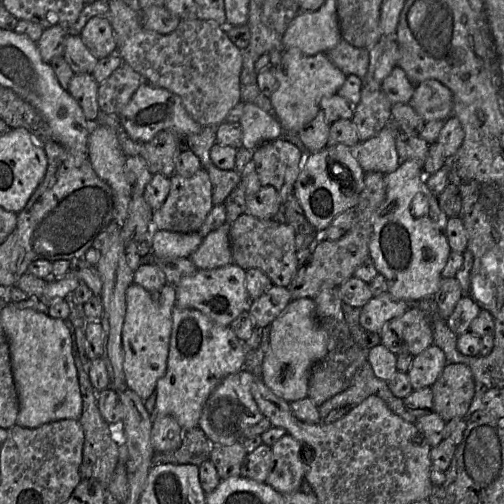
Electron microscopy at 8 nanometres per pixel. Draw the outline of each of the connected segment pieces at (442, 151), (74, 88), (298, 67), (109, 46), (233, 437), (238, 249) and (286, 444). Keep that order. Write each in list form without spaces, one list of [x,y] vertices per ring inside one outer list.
[[[454,115],[449,116],[435,143],[429,143],[428,153],[423,164],[425,175],[433,174],[445,165],[445,160],[455,154],[464,140],[463,127]]]
[[[76,73],[70,80],[67,89],[89,122],[94,122],[99,114],[98,86],[99,83],[94,79],[92,73]]]
[[[293,48],[286,49],[281,62],[273,67],[273,73],[277,87],[269,99],[274,108],[274,116],[279,120],[283,133],[295,134],[320,110],[321,99],[336,94],[347,77],[326,53],[306,55]]]
[[[94,16],[80,34],[89,51],[97,59],[116,53],[115,33],[106,16]]]
[[[242,369],[226,376],[209,395],[201,411],[198,427],[203,430],[212,445],[229,446],[242,441],[244,431],[265,417],[252,394],[253,383],[253,374]]]
[[[245,212],[230,224],[232,262],[244,270],[259,268],[271,279],[273,285],[288,287],[299,268],[295,238],[296,232],[289,224],[274,218],[257,218]]]
[[[287,433],[271,446],[271,451],[271,465],[265,483],[282,494],[298,492],[306,472],[300,442]]]

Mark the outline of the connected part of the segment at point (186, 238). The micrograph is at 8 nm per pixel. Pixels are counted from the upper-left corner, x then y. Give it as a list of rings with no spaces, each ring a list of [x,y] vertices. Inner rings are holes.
[[[153,229],[151,232],[152,251],[158,257],[185,257],[197,250],[203,237],[196,232],[174,232]]]

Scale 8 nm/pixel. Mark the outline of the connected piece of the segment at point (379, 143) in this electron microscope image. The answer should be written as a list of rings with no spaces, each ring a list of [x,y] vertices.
[[[392,124],[355,147],[355,156],[365,172],[390,174],[400,165]]]

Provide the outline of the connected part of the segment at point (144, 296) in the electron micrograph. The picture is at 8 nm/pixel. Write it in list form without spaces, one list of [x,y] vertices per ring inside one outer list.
[[[133,282],[126,290],[126,315],[122,329],[122,351],[123,351],[123,369],[126,377],[128,389],[137,393],[142,400],[147,400],[156,389],[157,381],[165,374],[167,369],[167,360],[170,348],[170,336],[172,330],[172,310],[176,304],[176,289],[174,286],[166,283],[158,292],[150,292],[139,284]]]

